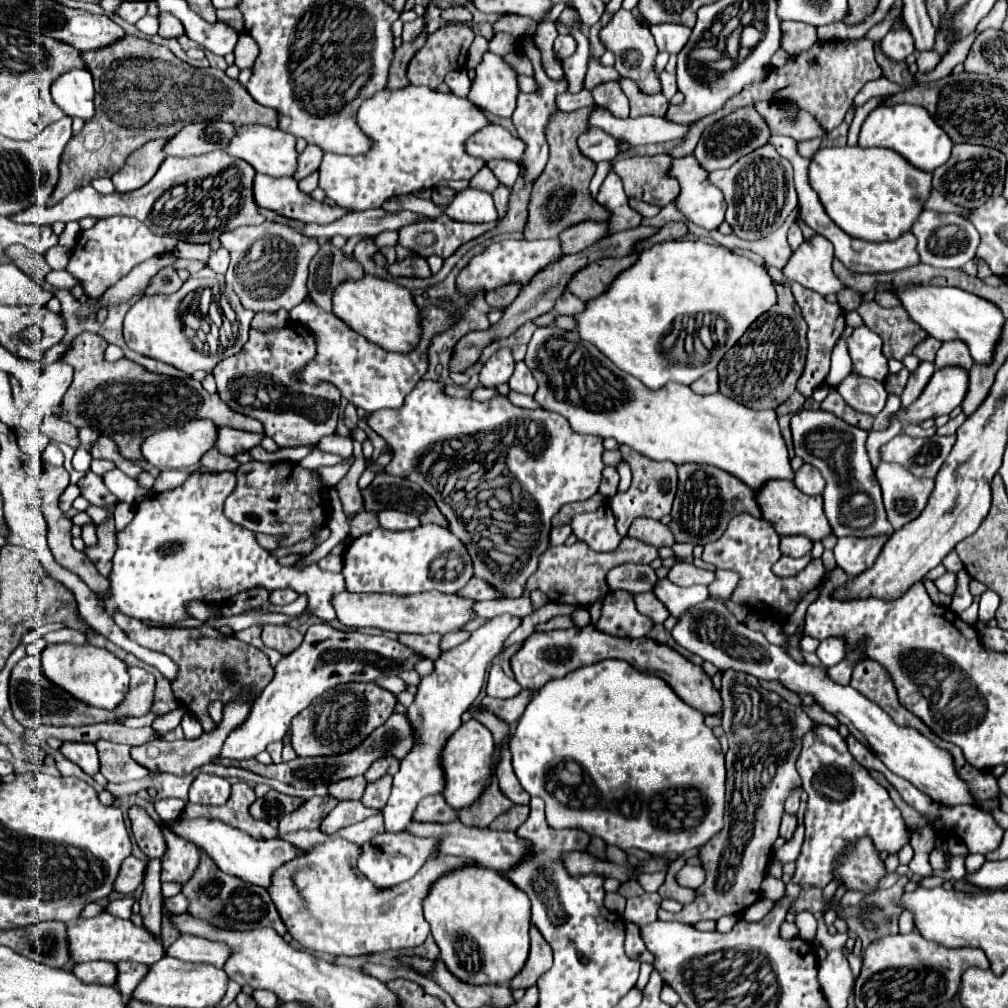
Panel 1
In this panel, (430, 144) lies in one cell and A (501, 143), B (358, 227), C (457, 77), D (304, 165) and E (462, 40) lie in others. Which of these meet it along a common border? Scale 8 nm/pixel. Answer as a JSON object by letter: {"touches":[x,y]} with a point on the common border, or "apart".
{"A":{"touches":[467,139]},"B":{"touches":[364,209]},"C":{"touches":[458,95]},"D":{"touches":[320,161]},"E":{"touches":[424,85]}}

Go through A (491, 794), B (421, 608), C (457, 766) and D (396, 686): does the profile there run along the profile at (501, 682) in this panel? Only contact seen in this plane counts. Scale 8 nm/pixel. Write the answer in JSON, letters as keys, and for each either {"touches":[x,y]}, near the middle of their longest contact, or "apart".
{"A":"apart","B":"apart","C":"apart","D":"apart"}

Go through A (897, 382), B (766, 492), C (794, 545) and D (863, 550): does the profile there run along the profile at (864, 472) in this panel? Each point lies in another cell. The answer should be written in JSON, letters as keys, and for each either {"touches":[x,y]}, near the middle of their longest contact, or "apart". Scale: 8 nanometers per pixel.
{"A":"apart","B":{"touches":[825,514]},"C":"apart","D":{"touches":[860,538]}}

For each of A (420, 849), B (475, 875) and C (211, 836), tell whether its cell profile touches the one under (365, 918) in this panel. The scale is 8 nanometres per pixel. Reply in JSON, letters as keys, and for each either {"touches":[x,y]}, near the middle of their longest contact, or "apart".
{"A":{"touches":[379,886]},"B":{"touches":[432,886]},"C":{"touches":[279,867]}}

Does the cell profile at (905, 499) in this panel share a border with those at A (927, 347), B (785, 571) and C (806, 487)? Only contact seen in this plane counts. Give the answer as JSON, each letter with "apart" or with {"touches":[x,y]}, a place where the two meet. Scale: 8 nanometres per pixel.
{"A":"apart","B":"apart","C":"apart"}

